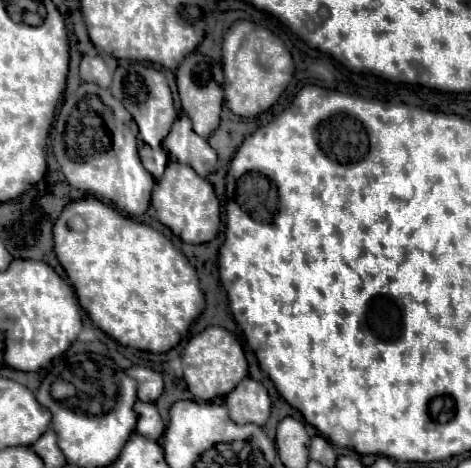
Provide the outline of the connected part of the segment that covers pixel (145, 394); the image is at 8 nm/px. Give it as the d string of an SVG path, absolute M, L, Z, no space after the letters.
M132 366L126 370L138 382L138 400L156 402L164 390L164 380L159 372L144 366Z

